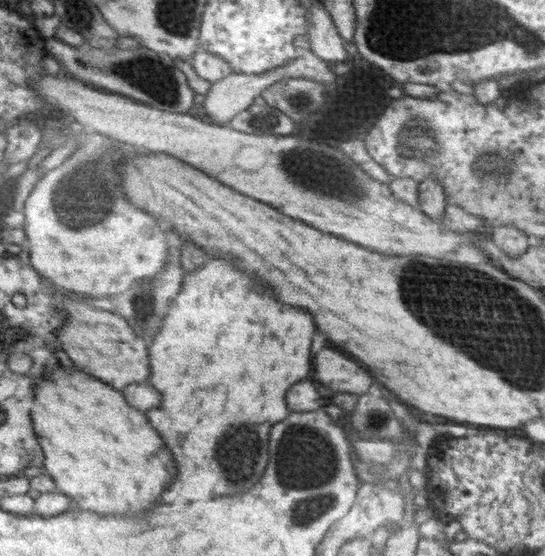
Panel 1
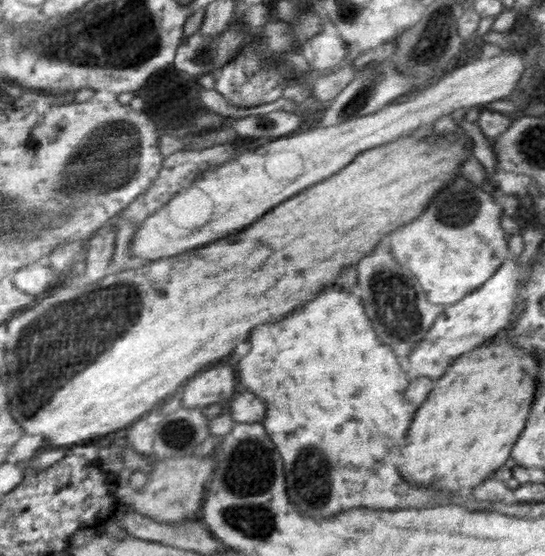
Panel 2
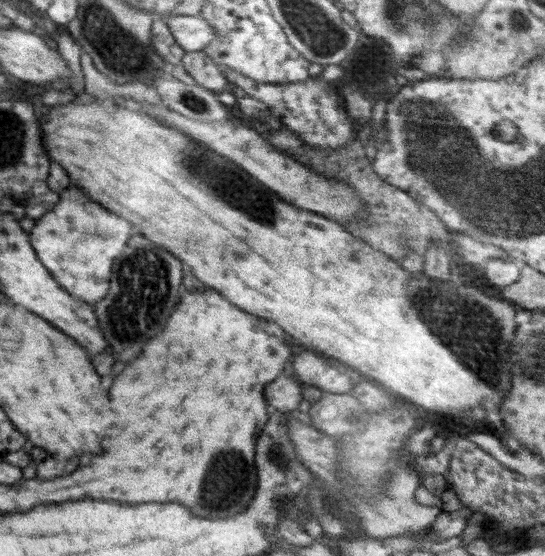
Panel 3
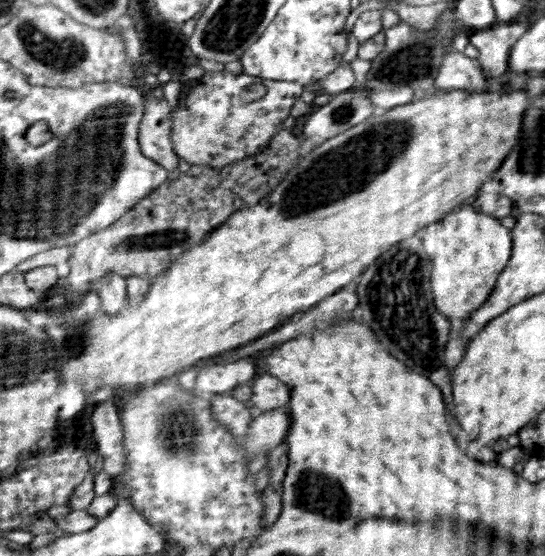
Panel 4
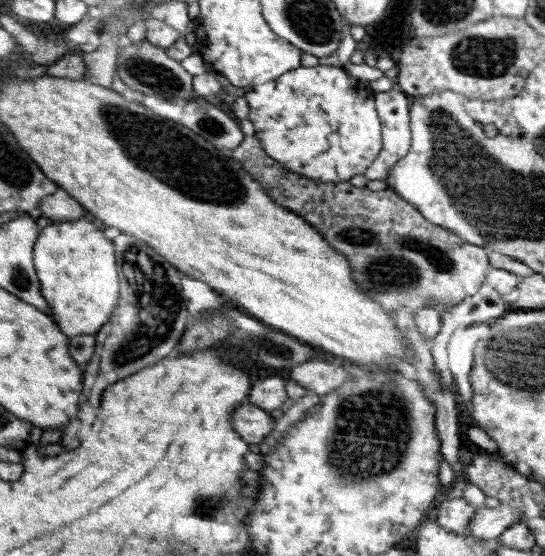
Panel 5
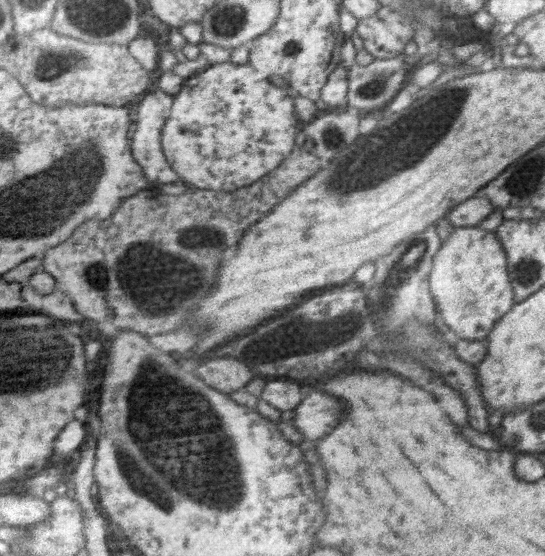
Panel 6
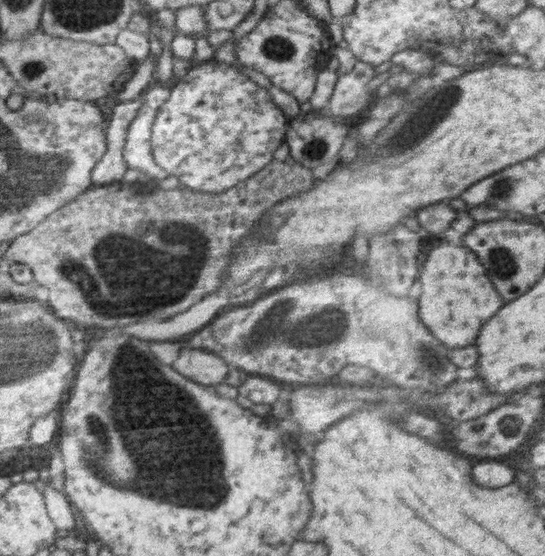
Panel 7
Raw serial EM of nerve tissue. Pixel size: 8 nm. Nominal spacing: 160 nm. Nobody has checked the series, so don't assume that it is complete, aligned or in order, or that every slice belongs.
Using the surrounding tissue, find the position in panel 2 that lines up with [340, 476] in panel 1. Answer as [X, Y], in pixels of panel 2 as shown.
[213, 487]

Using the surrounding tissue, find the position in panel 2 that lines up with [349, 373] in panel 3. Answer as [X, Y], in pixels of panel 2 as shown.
[185, 390]

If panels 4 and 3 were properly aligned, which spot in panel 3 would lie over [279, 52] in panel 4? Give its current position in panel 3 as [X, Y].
[265, 52]

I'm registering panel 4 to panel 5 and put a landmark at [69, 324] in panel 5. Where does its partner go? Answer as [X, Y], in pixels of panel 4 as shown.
[475, 324]

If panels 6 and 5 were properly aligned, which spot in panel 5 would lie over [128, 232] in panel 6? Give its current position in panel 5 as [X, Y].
[416, 232]

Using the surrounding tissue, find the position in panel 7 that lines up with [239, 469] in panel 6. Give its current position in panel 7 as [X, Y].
[211, 462]

